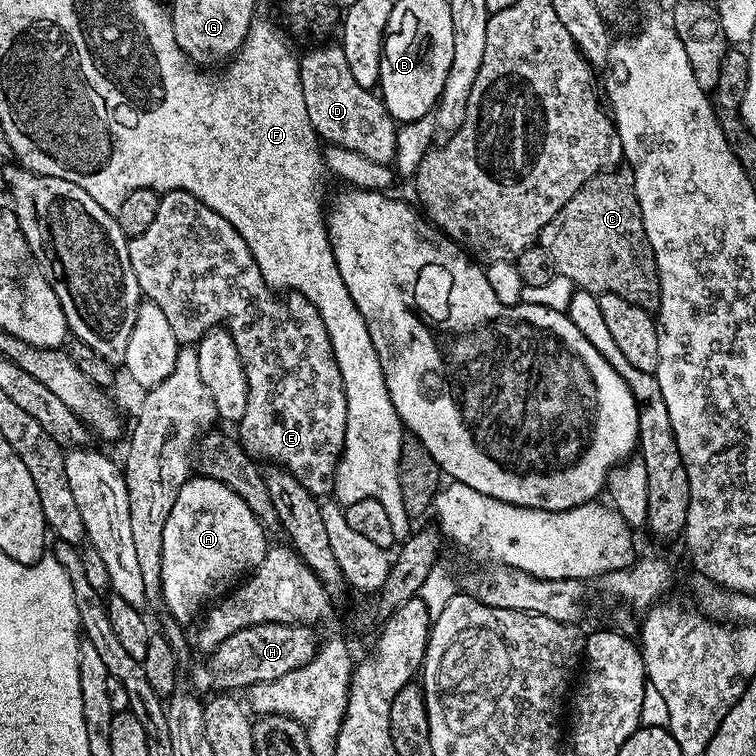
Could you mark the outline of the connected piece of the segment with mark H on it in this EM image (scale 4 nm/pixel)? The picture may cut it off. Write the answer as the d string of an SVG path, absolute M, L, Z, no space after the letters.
M280 623L255 624L235 631L209 653L207 664L202 662L191 670L191 689L200 694L236 692L238 688L246 690L250 685L276 681L313 659L318 647L314 632L311 625Z

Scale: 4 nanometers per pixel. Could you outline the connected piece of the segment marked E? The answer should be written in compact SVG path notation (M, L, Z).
M189 192L163 193L158 202L158 214L154 218L154 223L144 233L131 237L128 241L128 249L130 250L130 266L134 266L134 274L138 278L138 286L143 299L149 304L158 306L158 310L162 310L162 314L166 314L166 318L170 321L170 330L174 330L181 345L195 345L210 329L219 328L221 325L227 328L229 334L232 335L234 346L238 346L238 354L242 358L242 366L246 370L246 382L248 383L246 414L242 414L242 418L238 422L238 428L240 428L238 439L244 445L244 449L248 451L249 456L259 458L261 461L269 460L267 462L269 465L283 468L285 472L298 478L298 482L302 482L302 486L306 486L306 490L310 490L312 496L327 497L335 489L336 464L340 461L340 453L344 450L344 439L348 429L348 399L344 393L342 374L336 365L336 359L332 353L332 343L320 317L320 311L305 296L299 294L289 295L288 301L275 300L272 297L275 296L273 289L269 288L267 282L262 278L242 234L238 234L234 230L234 226L230 226L230 222L226 222L226 218L222 218L214 210L210 210L210 206L206 206Z

